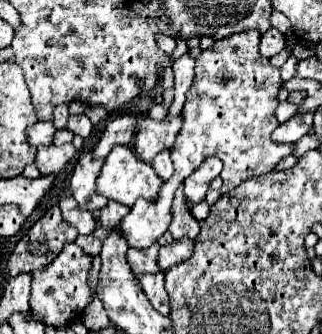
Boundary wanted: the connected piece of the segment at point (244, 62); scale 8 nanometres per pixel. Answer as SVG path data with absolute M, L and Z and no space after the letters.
M235 33L219 39L211 49L205 49L195 61L195 79L187 91L183 107L183 127L171 149L175 163L173 177L161 187L157 201L139 199L129 215L121 221L119 233L127 239L129 247L147 249L155 243L171 223L171 201L175 189L193 173L207 157L215 155L223 161L223 193L229 193L239 183L251 177L269 173L279 159L291 155L295 145L279 145L271 141L271 133L277 127L275 109L277 93L283 85L279 69L269 59L259 55L259 33Z

